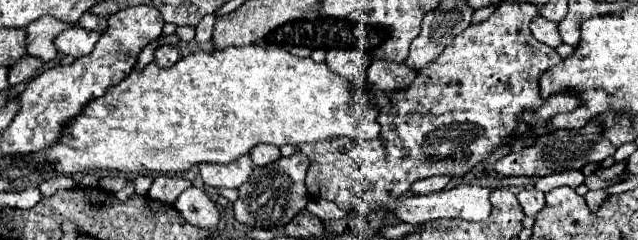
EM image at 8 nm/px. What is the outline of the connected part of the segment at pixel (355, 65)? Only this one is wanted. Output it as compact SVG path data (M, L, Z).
M330 49L326 55L326 65L332 65L332 69L342 77L366 81L370 57L360 49Z

